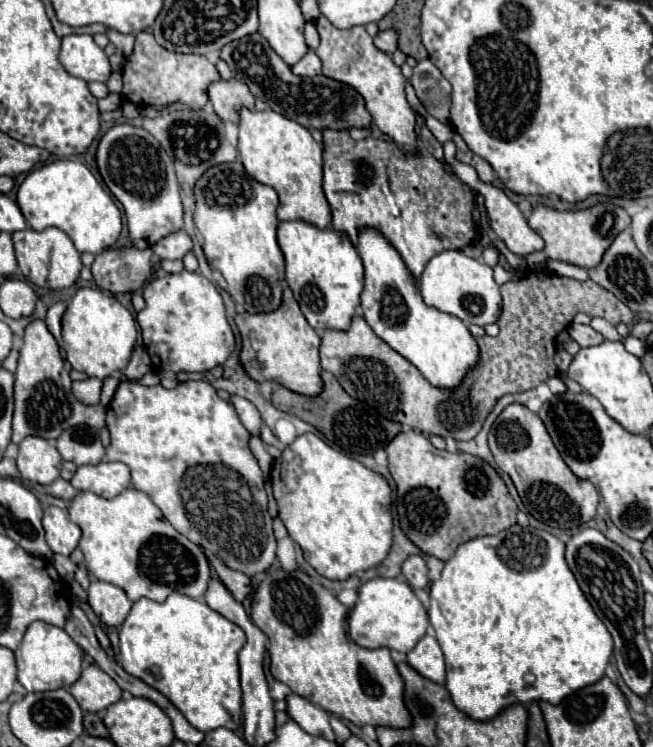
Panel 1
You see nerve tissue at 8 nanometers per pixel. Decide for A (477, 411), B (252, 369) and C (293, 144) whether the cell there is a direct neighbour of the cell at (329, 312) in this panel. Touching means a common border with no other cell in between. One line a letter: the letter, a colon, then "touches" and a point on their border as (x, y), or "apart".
A: touches (341, 330)
B: touches (301, 309)
C: touches (306, 221)

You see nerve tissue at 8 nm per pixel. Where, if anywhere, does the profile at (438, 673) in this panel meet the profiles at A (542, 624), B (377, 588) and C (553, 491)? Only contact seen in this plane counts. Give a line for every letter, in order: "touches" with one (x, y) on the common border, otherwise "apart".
A: touches (442, 653)
B: touches (417, 642)
C: apart

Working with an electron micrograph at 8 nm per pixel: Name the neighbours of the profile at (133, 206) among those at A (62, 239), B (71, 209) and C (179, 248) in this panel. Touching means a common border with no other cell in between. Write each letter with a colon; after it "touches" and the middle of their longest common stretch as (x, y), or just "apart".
A: apart
B: touches (107, 189)
C: touches (165, 236)

